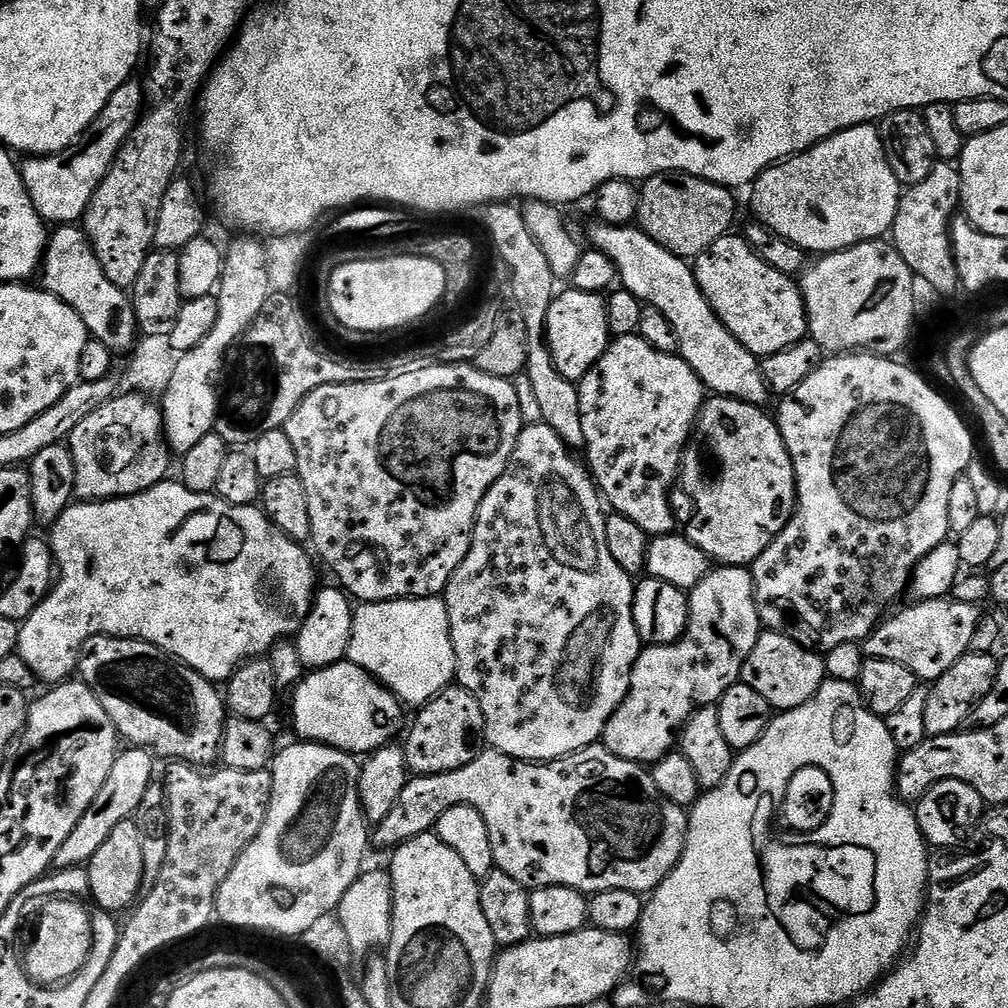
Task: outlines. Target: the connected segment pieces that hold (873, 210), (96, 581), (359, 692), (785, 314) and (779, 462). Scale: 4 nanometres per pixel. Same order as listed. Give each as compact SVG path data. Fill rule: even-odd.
M859 124L767 168L756 177L750 191L752 208L756 211L755 219L759 223L765 224L771 232L777 232L791 244L803 248L805 253L827 254L865 244L867 240L879 240L891 233L900 205L902 186L898 178L894 178L890 162L886 162L879 131L871 124Z
M161 482L150 490L133 496L123 496L117 500L94 500L91 502L73 502L51 525L50 543L52 558L58 569L58 579L53 583L52 591L33 612L20 624L20 646L18 654L34 670L34 674L48 686L61 683L60 663L63 660L75 661L78 650L84 647L84 641L95 636L126 636L130 640L145 640L158 646L174 660L187 668L193 668L202 678L213 682L226 682L236 673L236 669L249 660L271 653L277 644L285 638L295 637L300 631L308 612L312 609L313 599L318 591L316 572L312 569L313 557L303 552L301 545L292 540L282 530L278 530L268 521L268 515L256 506L233 506L211 492L195 492L182 482L168 484Z
M351 662L309 671L291 696L292 728L301 741L327 744L353 754L377 752L393 743L405 712L389 688Z
M740 234L724 236L695 257L696 281L717 318L758 358L778 354L808 336L804 296L793 277L766 266Z
M713 395L711 398L705 399L700 417L696 420L696 427L692 430L688 447L685 448L680 462L678 484L679 487L684 487L685 494L692 499L692 508L696 511L692 516L692 521L688 524L688 529L686 529L688 541L708 555L709 561L720 566L750 566L764 553L766 546L770 546L770 542L774 542L774 538L778 538L778 534L782 534L782 530L796 512L796 475L794 474L792 459L786 450L786 442L780 433L779 423L773 417L771 420L764 411L763 407L747 404L741 400L731 400L725 396Z

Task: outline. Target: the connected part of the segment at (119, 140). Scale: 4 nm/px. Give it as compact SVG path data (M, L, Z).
M136 78L127 80L122 87L114 90L102 114L98 114L92 127L75 147L52 156L34 156L19 165L30 202L34 202L34 210L38 210L45 222L52 226L72 226L83 221L98 186L112 169L116 156L128 141L143 110L144 90L141 81Z

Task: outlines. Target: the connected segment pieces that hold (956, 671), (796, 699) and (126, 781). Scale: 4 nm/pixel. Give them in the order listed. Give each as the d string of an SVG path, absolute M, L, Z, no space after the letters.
M973 652L958 658L942 678L931 681L926 698L926 730L929 737L951 736L963 729L972 719L974 706L994 690L994 678L998 678L1000 660L991 652Z
M761 631L754 650L744 663L742 682L755 690L777 713L789 712L802 702L814 698L814 694L823 686L826 679L826 660L821 653L812 652L809 648L798 646L780 632Z
M128 746L125 749L125 752L123 749L114 758L114 766L110 766L110 774L106 777L106 782L103 784L98 798L94 798L90 810L86 810L86 814L82 814L78 826L74 826L74 830L70 830L70 838L66 838L66 842L62 842L56 855L55 867L57 869L84 868L94 858L94 854L98 854L98 846L102 846L102 842L106 842L106 838L110 838L112 831L121 822L133 819L138 806L142 806L142 798L145 796L146 790L150 790L150 786L157 779L156 763L158 760L146 748Z

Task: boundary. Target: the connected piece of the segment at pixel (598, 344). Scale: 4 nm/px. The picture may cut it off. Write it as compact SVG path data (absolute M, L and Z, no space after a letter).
M561 291L552 301L546 325L546 339L554 358L554 366L558 366L562 378L579 382L598 362L598 358L602 358L610 343L606 300L598 292L567 291Z

